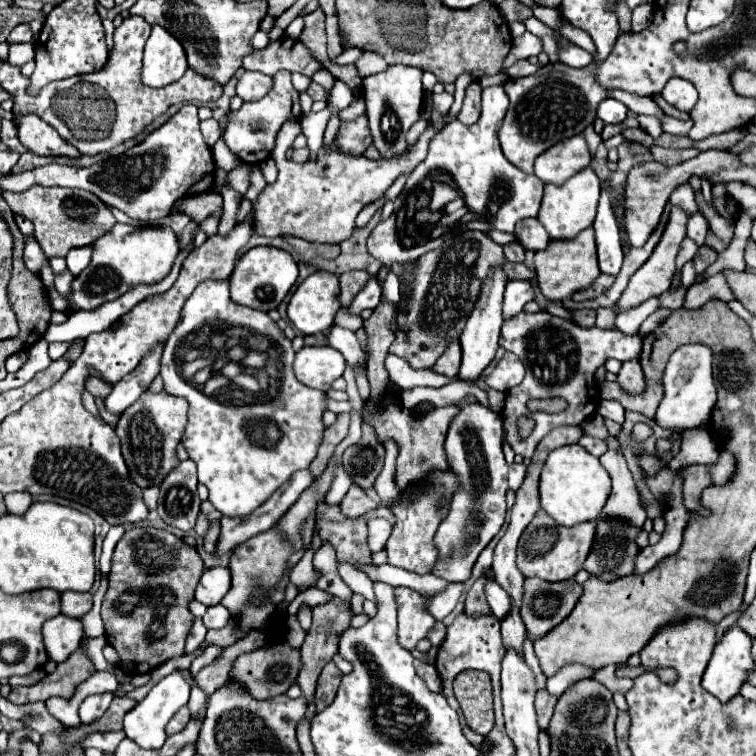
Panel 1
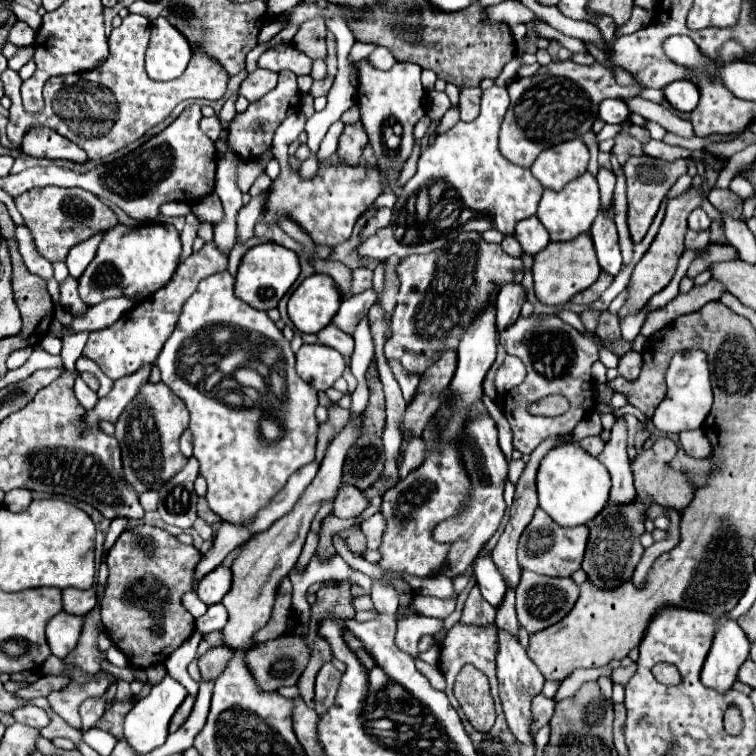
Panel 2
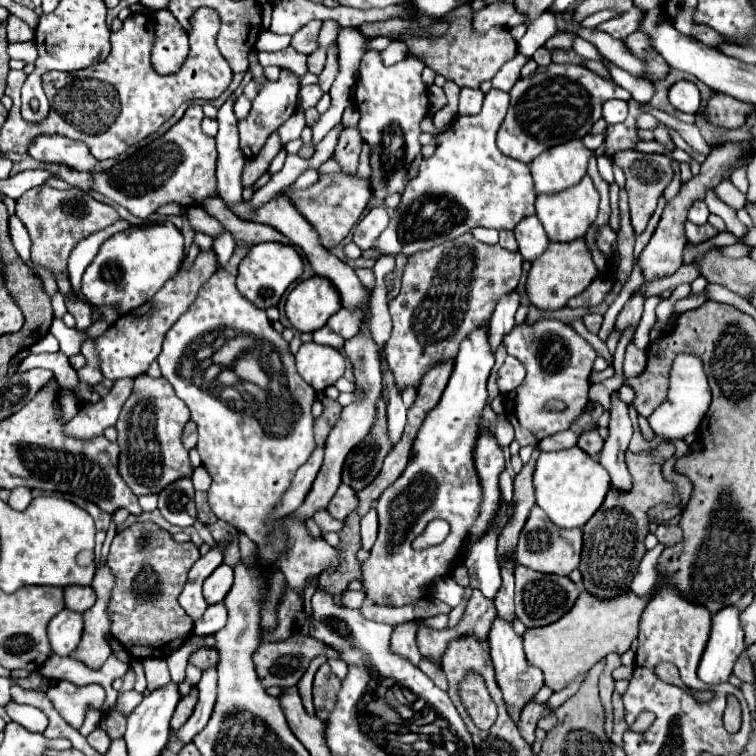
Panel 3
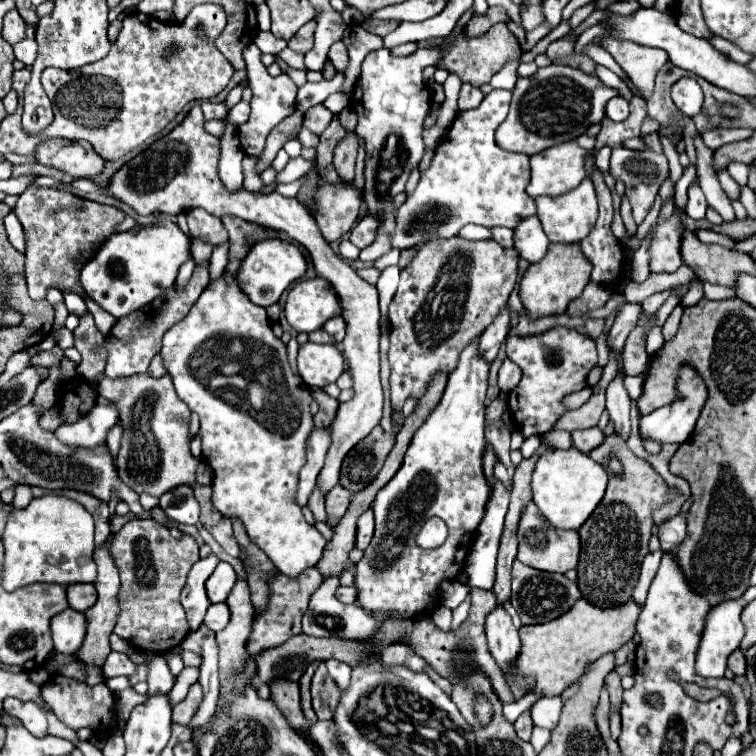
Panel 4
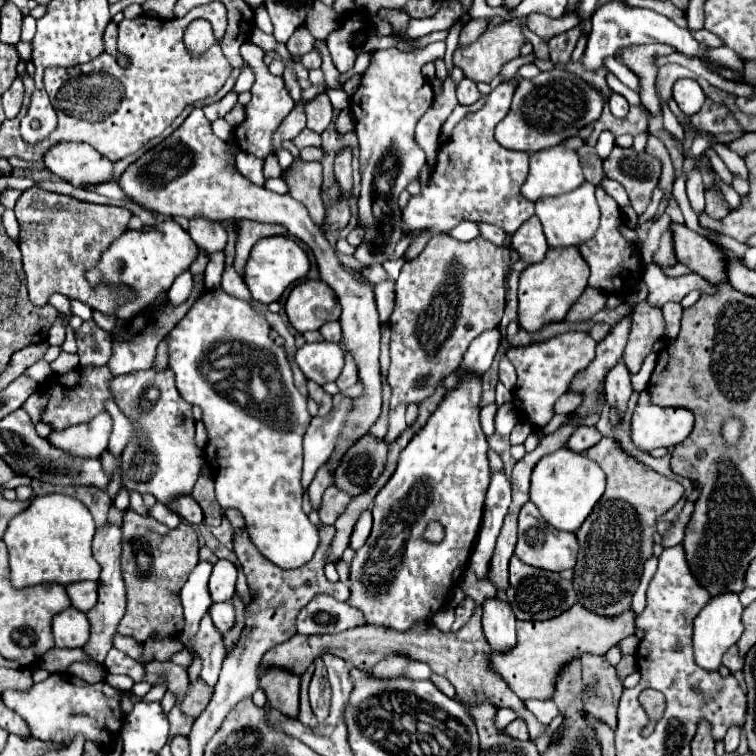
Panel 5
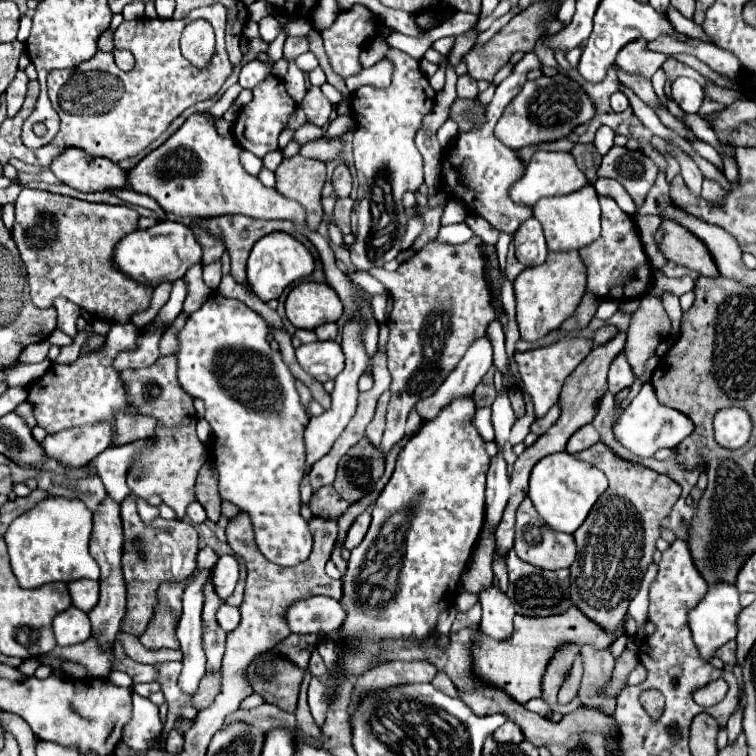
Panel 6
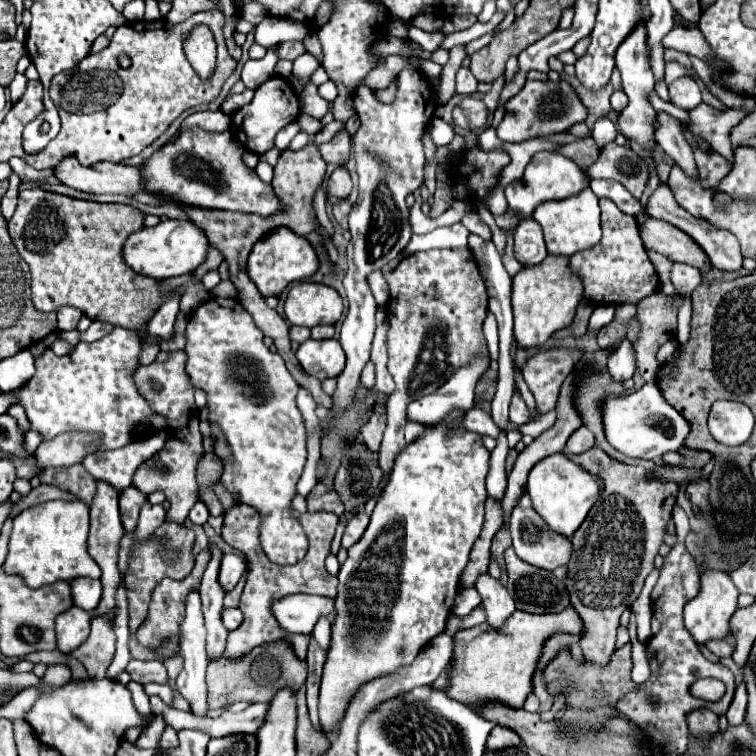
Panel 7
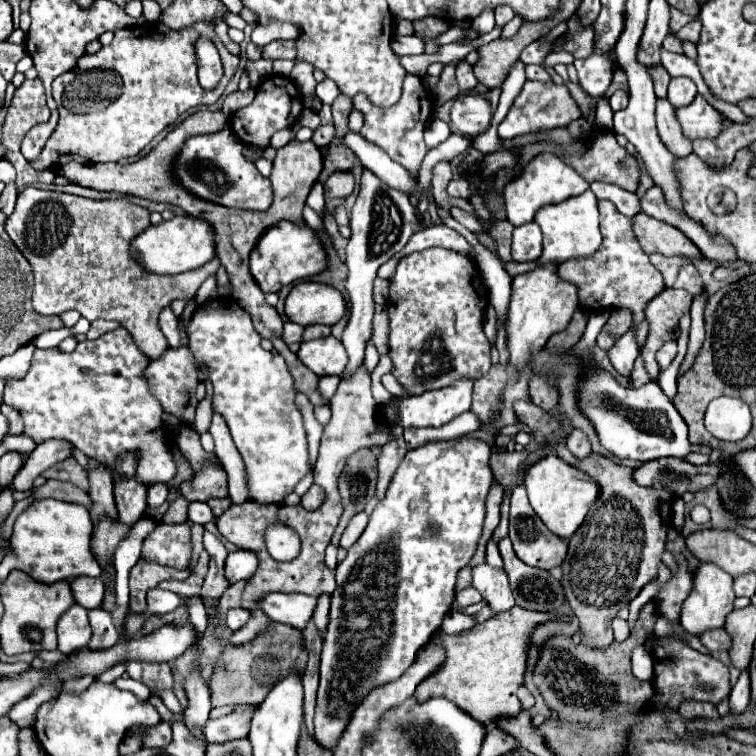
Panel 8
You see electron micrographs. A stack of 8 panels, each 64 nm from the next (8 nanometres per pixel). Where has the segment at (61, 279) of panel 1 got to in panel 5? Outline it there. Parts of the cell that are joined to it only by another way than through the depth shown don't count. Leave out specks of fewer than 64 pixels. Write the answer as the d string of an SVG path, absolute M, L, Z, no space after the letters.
M86 320L74 334L78 342L80 368L106 366L106 362L110 360L110 348L112 348L110 334L98 328L94 320Z

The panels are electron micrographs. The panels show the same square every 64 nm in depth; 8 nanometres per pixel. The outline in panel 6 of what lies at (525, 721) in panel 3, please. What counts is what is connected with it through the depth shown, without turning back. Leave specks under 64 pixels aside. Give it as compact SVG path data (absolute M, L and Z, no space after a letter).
M510 720L504 724L504 726L500 726L496 732L494 732L494 738L496 738L496 742L514 742L514 744L518 744L518 742L522 742L524 740L524 732L520 732L520 726L518 724L512 724Z

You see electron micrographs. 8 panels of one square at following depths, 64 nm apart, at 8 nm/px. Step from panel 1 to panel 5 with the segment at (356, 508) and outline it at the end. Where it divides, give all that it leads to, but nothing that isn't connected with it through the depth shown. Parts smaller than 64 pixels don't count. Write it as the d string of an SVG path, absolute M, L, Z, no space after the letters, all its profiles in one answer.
M334 484L324 492L324 498L322 498L322 508L320 508L320 520L322 524L328 524L332 526L336 522L336 518L346 510L350 502L350 496L346 492L340 492Z

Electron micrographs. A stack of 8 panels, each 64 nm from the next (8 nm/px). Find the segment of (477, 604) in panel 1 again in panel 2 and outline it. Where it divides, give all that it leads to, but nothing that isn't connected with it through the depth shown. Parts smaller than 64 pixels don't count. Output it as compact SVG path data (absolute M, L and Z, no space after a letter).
M470 590L468 600L464 604L464 614L462 620L470 622L470 624L478 624L478 626L488 626L492 624L496 618L496 610L480 596L480 590Z

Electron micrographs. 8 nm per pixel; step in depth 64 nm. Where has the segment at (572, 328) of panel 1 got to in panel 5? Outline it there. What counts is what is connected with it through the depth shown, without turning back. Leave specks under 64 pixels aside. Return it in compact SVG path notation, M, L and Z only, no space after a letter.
M564 332L544 342L528 344L528 346L510 346L506 356L516 366L518 384L514 390L516 398L516 412L524 422L532 426L532 430L544 428L554 416L554 402L570 390L570 384L576 372L584 370L592 356L596 354L596 340L592 340L586 332Z

